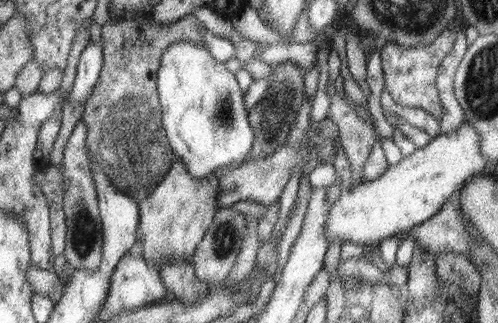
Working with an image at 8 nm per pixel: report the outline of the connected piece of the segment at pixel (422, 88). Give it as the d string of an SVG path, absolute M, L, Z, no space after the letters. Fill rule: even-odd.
M448 27L430 45L420 43L420 45L414 45L414 47L406 47L406 45L398 45L394 41L386 42L381 48L386 90L392 95L394 101L398 102L398 105L425 109L438 119L442 118L444 103L442 103L437 85L438 70L440 70L444 58L453 50L457 39L457 30Z

